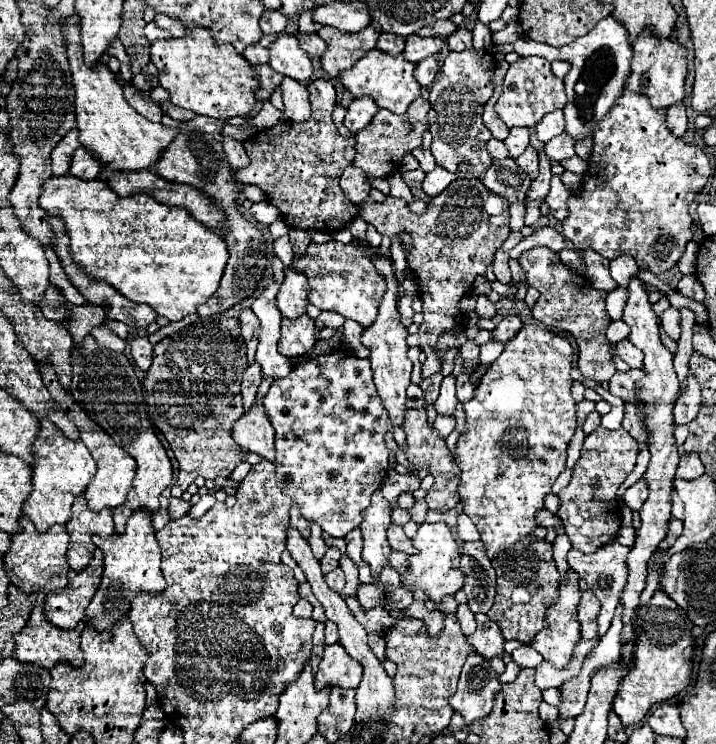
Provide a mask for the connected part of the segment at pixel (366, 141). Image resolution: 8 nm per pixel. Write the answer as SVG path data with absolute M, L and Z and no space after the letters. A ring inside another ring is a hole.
M417 98L409 106L409 110L401 116L397 116L389 110L379 110L373 116L371 124L355 134L357 154L355 154L353 166L361 168L367 176L373 176L373 178L387 178L393 172L397 172L401 168L403 156L421 146L421 136L427 130L427 112L429 112L429 108L431 108L431 104L427 100Z

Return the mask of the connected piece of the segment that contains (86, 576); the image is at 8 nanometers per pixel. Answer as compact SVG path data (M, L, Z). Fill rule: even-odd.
M95 554L93 562L83 572L71 572L63 592L57 594L53 592L45 596L43 604L45 618L57 628L65 630L75 628L83 620L85 604L89 604L99 586L101 572L103 572L101 554Z

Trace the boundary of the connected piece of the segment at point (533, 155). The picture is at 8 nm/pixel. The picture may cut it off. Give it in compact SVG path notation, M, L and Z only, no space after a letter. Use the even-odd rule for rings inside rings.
M529 146L527 152L521 154L515 162L517 162L533 180L537 178L537 172L539 172L539 158L537 158L537 152L535 152L533 146Z

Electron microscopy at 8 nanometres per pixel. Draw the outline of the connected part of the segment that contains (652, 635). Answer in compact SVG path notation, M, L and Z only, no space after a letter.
M657 590L647 606L637 612L637 644L633 656L633 668L621 680L613 700L613 710L621 718L623 726L639 722L653 704L665 702L687 688L693 668L693 638L691 620L683 608L663 590Z

